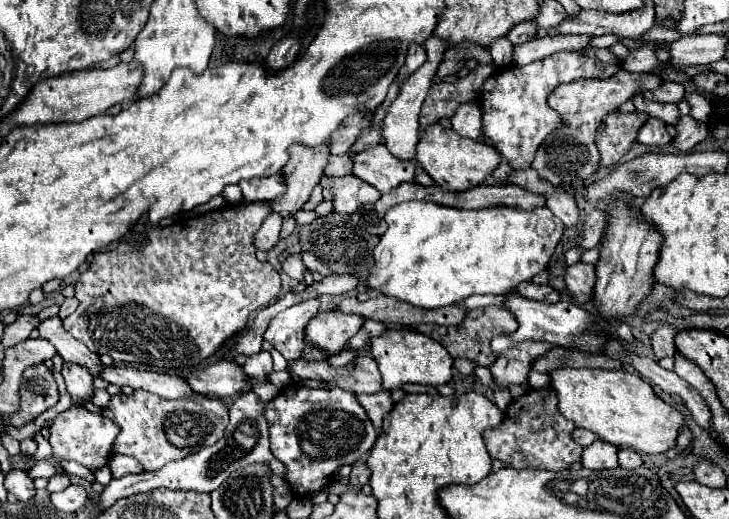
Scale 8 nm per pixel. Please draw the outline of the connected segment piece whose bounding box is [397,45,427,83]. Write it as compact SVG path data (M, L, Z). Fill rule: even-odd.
M409 45L405 65L401 67L397 81L399 81L399 83L403 83L403 81L405 81L405 77L409 77L413 71L417 71L417 69L419 69L419 67L421 67L425 61L427 61L425 47L423 47L423 45Z

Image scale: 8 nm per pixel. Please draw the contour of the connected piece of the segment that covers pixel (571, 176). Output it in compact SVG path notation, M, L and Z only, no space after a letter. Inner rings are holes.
M621 69L611 79L577 79L567 85L559 85L549 97L547 103L551 109L555 109L563 117L563 127L553 131L537 149L533 169L549 183L553 185L565 185L575 181L587 181L591 179L599 169L599 151L595 145L595 131L601 125L603 117L611 111L615 111L621 103L631 99L639 93L641 87L645 89L657 89L661 85L659 75L651 73L629 73Z

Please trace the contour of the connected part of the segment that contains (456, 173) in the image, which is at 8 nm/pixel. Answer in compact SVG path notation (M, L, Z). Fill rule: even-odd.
M439 123L429 125L417 143L417 161L423 171L447 191L467 191L479 183L499 165L499 153L487 145L457 135L453 129L443 129Z

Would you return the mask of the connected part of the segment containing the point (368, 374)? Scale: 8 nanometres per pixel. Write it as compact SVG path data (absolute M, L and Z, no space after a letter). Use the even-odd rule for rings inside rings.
M355 357L349 365L333 369L327 361L309 363L309 371L297 371L301 379L317 379L333 383L351 393L377 393L381 391L381 373L377 363L369 357Z

